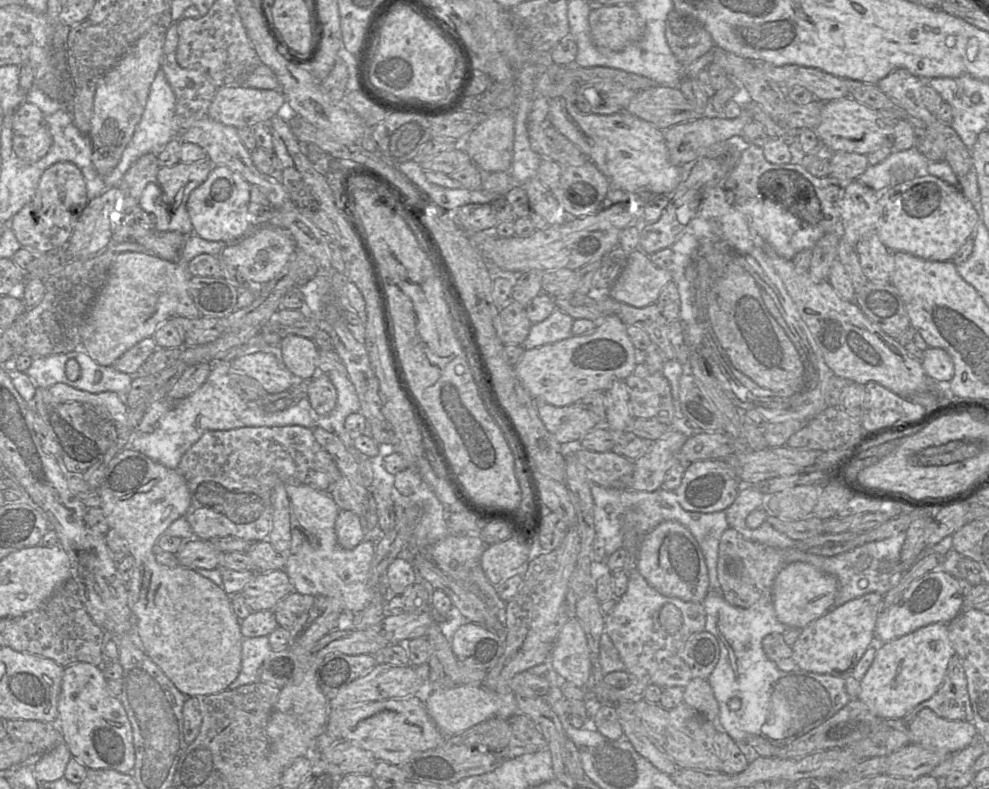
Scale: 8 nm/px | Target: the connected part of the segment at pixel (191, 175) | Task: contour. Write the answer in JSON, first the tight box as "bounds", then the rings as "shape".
{"bounds":[140,158,214,236],"shape":[[[207,158],[192,163],[179,162],[159,169],[155,179],[146,186],[140,198],[142,209],[155,216],[156,230],[175,231],[186,236],[193,233],[193,225],[187,211],[187,201],[190,193],[207,179],[214,166],[213,162]]]}

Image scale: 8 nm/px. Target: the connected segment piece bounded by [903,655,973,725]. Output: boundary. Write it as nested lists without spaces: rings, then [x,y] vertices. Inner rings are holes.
[[[957,655],[951,657],[946,675],[937,692],[906,714],[903,718],[904,722],[909,725],[923,709],[930,709],[946,720],[972,723],[973,712],[967,689],[967,678],[963,664]]]

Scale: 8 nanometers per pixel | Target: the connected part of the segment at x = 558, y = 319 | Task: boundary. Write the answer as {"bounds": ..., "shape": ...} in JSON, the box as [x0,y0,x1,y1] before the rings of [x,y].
{"bounds":[521,309,574,350],"shape":[[[555,309],[545,320],[531,325],[521,346],[528,350],[570,338],[574,336],[571,331],[573,322],[571,316]]]}

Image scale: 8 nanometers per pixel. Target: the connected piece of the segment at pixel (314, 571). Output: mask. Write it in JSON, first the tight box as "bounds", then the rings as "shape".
{"bounds":[266,482,381,613],"shape":[[[279,482],[273,488],[273,526],[266,540],[283,557],[284,571],[294,591],[336,599],[344,613],[357,613],[372,602],[381,588],[369,586],[375,543],[365,539],[353,549],[343,548],[335,531],[339,511],[327,492],[297,482]]]}

